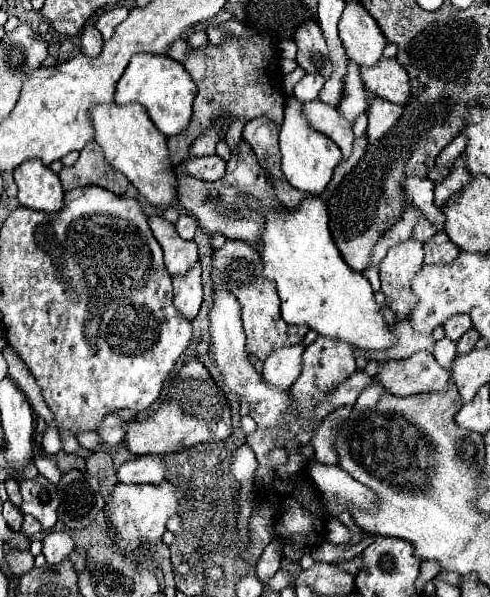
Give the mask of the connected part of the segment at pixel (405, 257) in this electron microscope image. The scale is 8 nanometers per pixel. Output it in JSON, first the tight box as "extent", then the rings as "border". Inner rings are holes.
{"extent":[380,240,424,320],"border":[[[406,240],[398,246],[392,246],[386,258],[380,262],[382,292],[398,320],[410,318],[410,312],[418,302],[412,290],[412,280],[416,272],[422,268],[422,260],[424,260],[422,244]]]}

